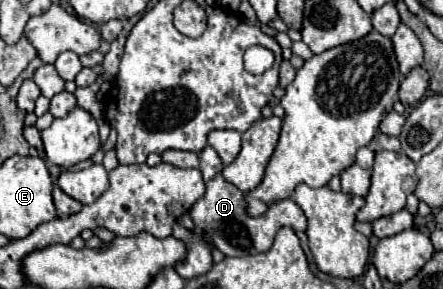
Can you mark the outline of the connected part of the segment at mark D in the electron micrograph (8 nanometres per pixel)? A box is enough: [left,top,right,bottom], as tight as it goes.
[190,174,306,256]

